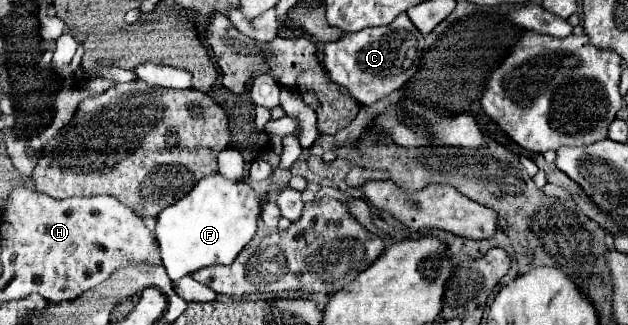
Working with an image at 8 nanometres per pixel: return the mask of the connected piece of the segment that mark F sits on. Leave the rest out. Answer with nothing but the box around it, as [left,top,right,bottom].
[157,174,261,280]

